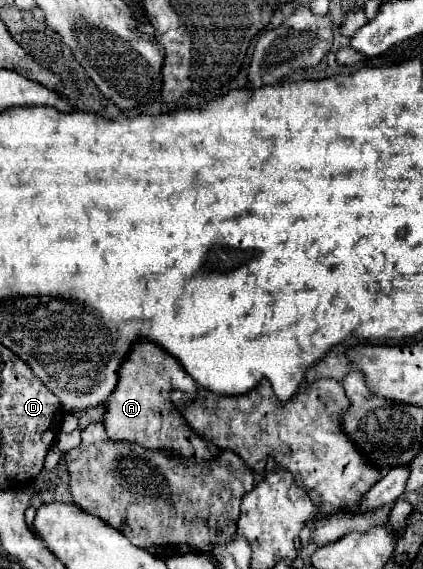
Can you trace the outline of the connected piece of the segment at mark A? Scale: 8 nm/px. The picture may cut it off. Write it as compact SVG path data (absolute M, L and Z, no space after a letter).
M137 340L129 356L123 360L117 372L117 386L105 404L105 432L113 440L129 440L137 442L145 448L169 448L185 458L193 458L197 462L213 458L219 450L213 442L207 442L199 436L187 420L177 412L173 402L169 400L169 392L177 388L191 396L197 394L197 384L183 370L183 366L173 360L159 344L151 340Z

